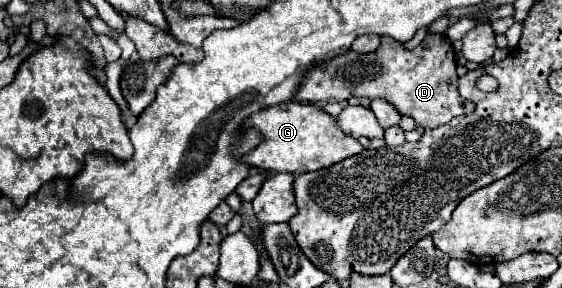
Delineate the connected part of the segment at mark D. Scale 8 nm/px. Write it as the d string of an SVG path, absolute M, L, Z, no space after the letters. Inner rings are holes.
M427 34L425 40L413 50L405 48L401 42L389 36L381 36L379 48L369 54L347 50L337 58L319 62L301 80L301 86L297 88L293 102L345 102L351 96L369 100L383 98L401 116L413 116L417 126L425 130L437 128L455 116L471 114L475 110L475 106L469 100L463 100L457 92L455 66L455 52L445 34Z

